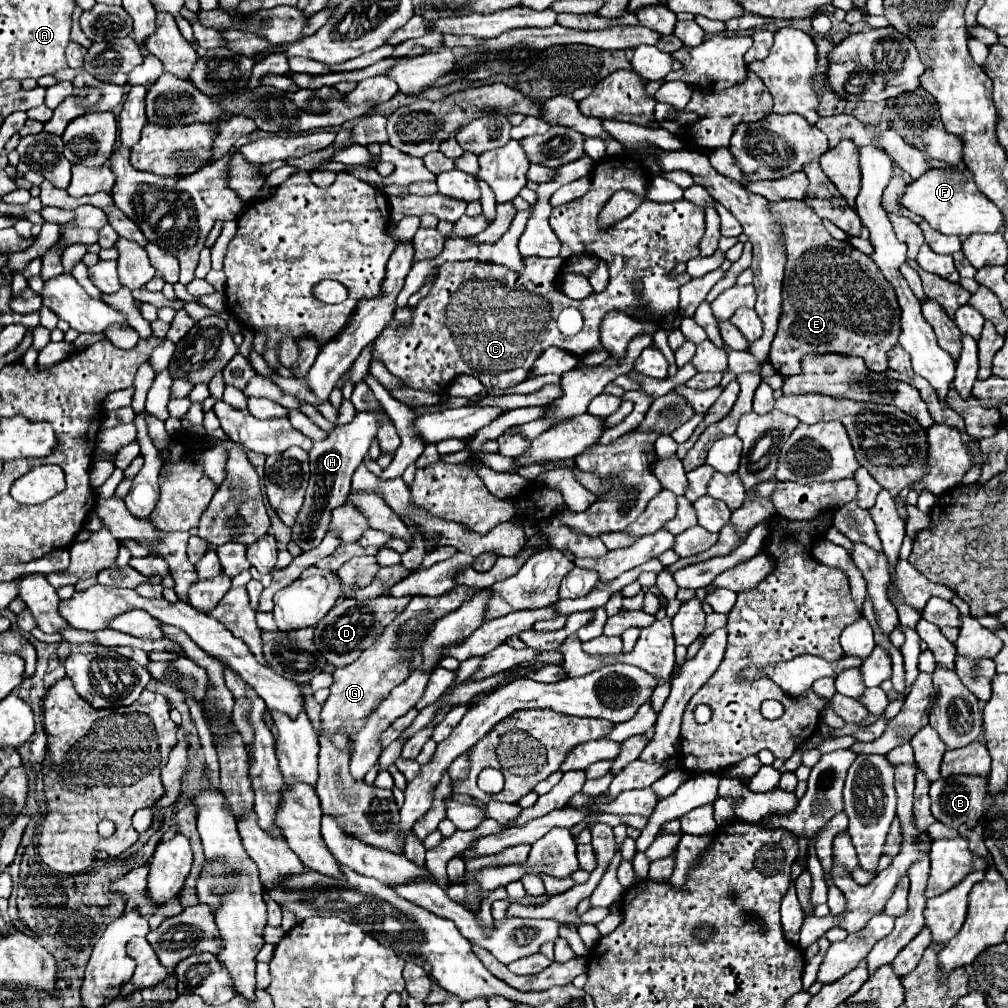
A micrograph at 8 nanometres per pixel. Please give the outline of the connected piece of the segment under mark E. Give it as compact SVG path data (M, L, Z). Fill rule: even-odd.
M784 200L770 206L770 212L778 216L786 234L786 274L782 288L782 316L778 322L778 332L774 336L768 360L774 370L782 376L800 374L802 358L806 354L844 354L844 356L860 356L866 360L868 370L884 372L888 368L886 352L894 348L900 336L900 308L896 302L894 288L882 276L880 268L874 260L848 242L834 240L828 230L822 226L818 214L800 200Z

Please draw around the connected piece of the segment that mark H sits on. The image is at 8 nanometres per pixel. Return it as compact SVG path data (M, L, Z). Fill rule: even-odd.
M342 400L342 406L338 410L338 420L332 424L323 424L321 414L306 402L300 401L300 411L326 432L330 432L332 428L338 426L336 430L332 430L328 434L326 440L314 442L314 446L310 450L310 472L312 474L310 474L310 482L308 482L308 488L306 488L302 510L298 512L296 522L292 526L292 540L298 544L298 548L302 552L308 552L308 550L316 548L322 542L322 538L326 536L328 524L330 524L330 518L332 518L332 510L346 502L348 492L350 492L350 478L352 478L354 470L362 464L362 460L372 474L378 476L382 472L382 468L376 464L376 460L366 456L366 452L370 448L370 442L376 438L378 420L380 420L382 414L380 412L360 412L360 414L356 414L356 408L352 406L350 400ZM340 424L346 424L346 426L340 426Z

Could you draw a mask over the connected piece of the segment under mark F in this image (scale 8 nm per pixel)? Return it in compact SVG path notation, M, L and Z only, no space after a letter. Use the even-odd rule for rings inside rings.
M964 166L932 168L924 172L918 180L912 180L906 186L898 204L922 216L934 230L942 234L956 234L962 238L968 238L970 234L976 234L976 232L992 234L994 230L1000 230L1004 224L1002 212L984 194L980 194L972 178L972 172Z

